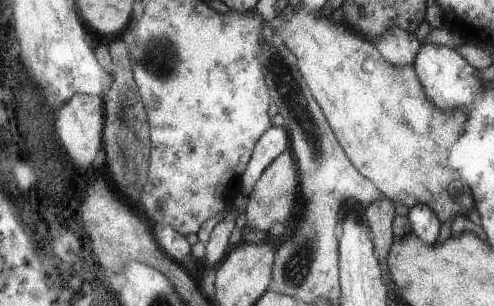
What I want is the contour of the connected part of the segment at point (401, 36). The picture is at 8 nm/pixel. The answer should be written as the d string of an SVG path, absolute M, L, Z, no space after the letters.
M399 26L388 30L386 34L373 42L387 61L399 67L413 64L423 44L417 40L415 33L408 32Z

